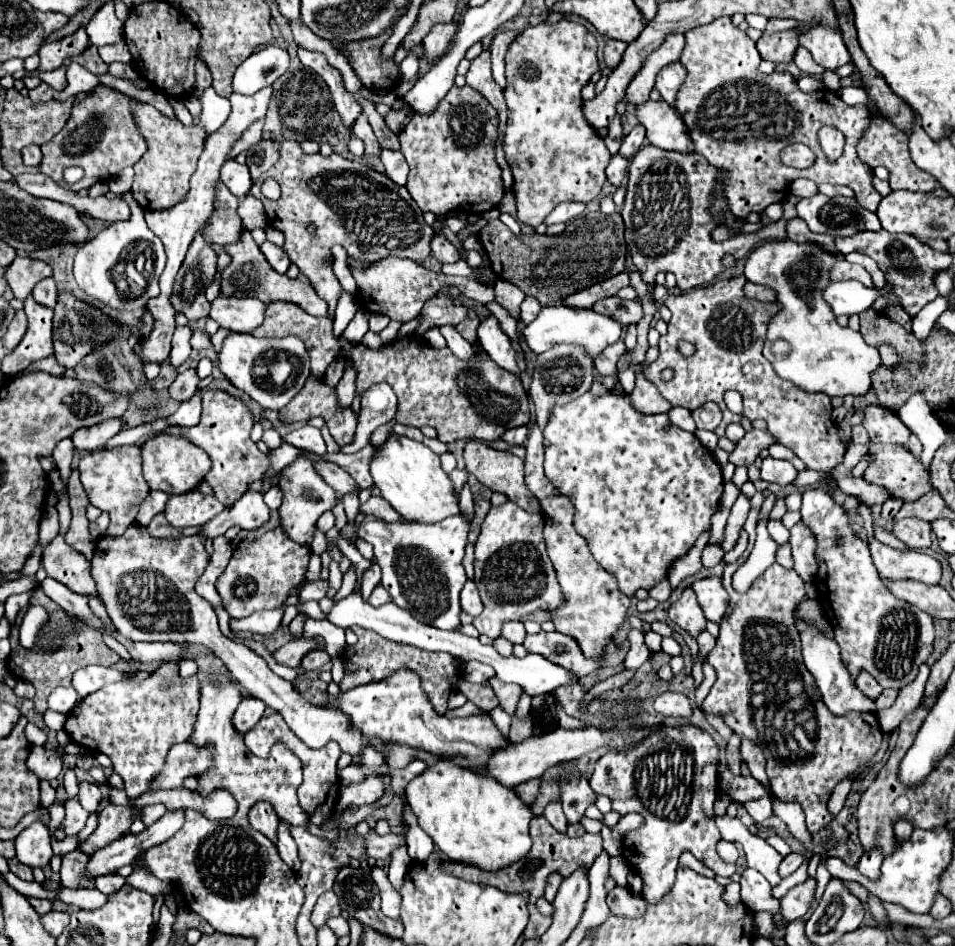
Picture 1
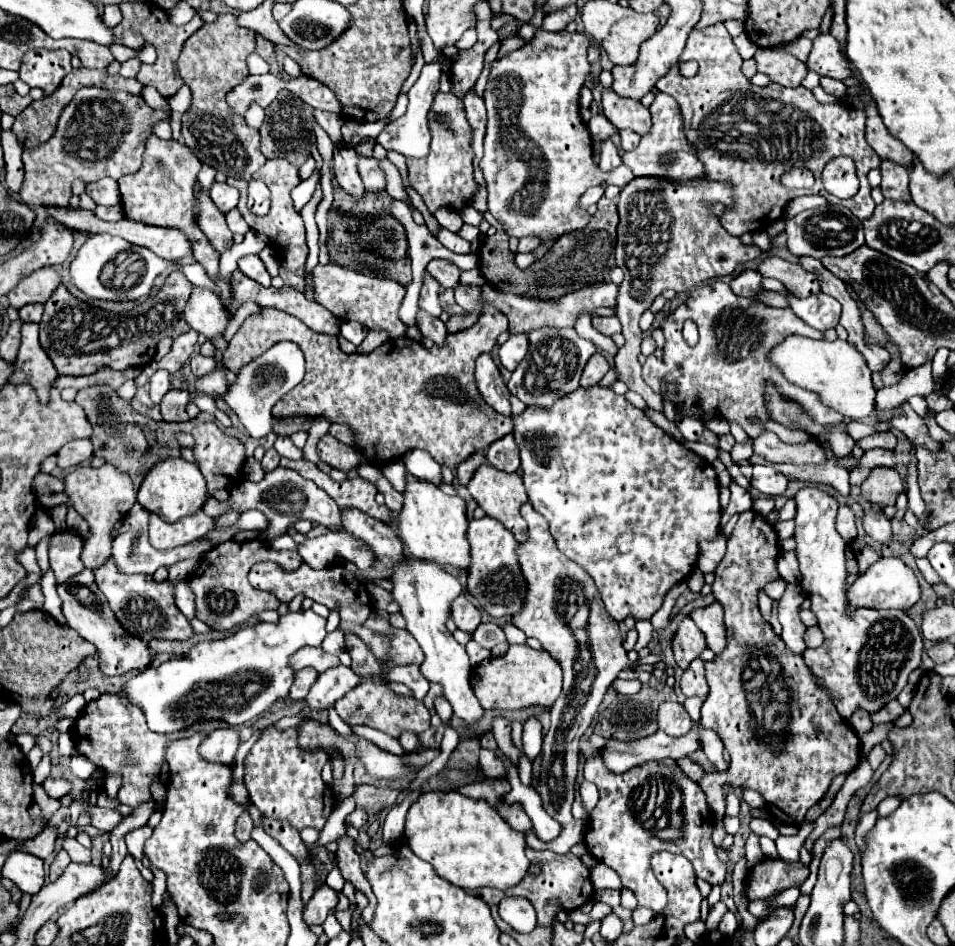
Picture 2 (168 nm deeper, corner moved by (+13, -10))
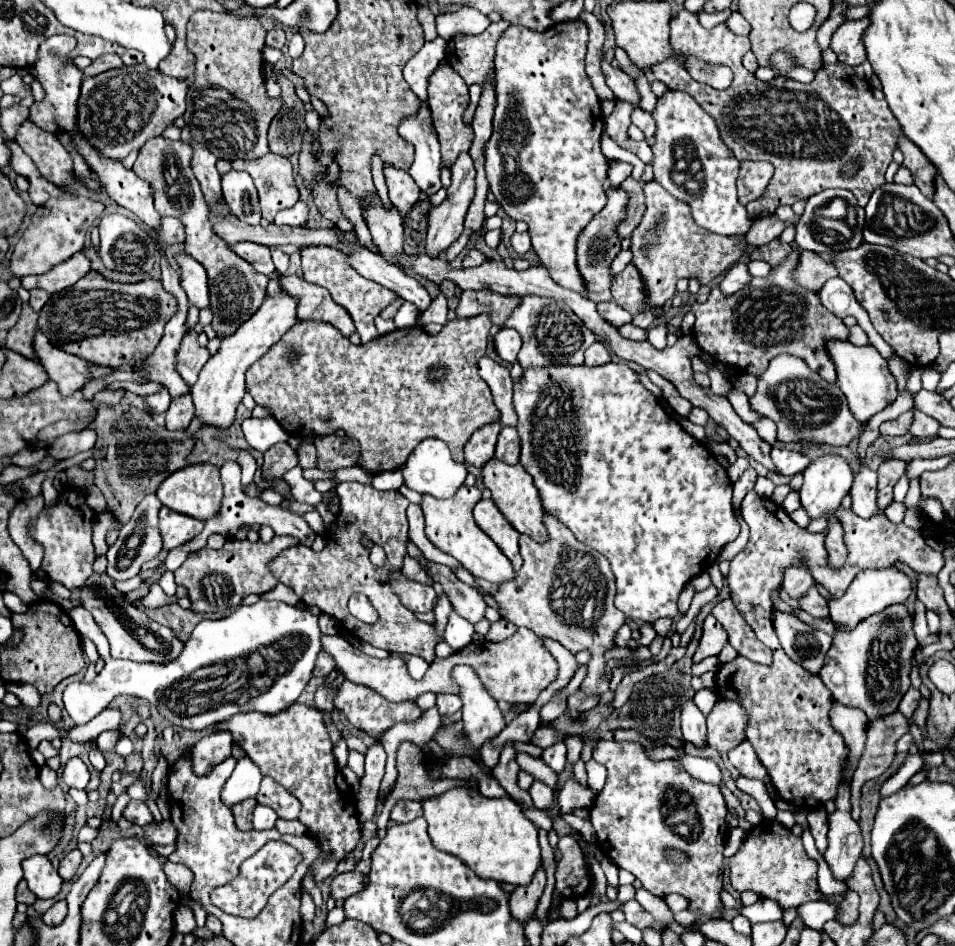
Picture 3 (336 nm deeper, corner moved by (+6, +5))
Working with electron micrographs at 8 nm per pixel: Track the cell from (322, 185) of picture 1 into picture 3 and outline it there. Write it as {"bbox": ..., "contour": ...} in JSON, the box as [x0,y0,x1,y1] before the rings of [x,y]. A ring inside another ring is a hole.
{"bbox":[232,152,299,222],"contour":[[[270,152],[256,160],[234,160],[232,170],[244,170],[252,176],[260,194],[262,216],[270,222],[278,210],[292,208],[299,200],[292,164],[284,156]]]}

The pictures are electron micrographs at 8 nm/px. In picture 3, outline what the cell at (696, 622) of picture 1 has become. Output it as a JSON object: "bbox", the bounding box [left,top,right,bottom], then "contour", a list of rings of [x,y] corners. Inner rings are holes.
{"bbox":[694,614,728,664],"contour":[[[710,614],[706,618],[706,622],[704,622],[704,634],[702,634],[700,646],[698,646],[696,654],[694,654],[694,662],[698,664],[698,662],[702,662],[708,656],[718,656],[726,644],[728,644],[728,636],[726,636],[724,628]]]}

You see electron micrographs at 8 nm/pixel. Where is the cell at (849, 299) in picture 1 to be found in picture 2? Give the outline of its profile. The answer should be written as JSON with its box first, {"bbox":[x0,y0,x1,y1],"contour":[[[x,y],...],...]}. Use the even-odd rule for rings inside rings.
{"bbox":[785,293,841,331],"contour":[[[785,293],[785,297],[789,299],[789,307],[793,309],[793,313],[799,315],[807,325],[811,325],[817,331],[831,329],[839,323],[841,303],[831,295],[817,293],[807,299],[799,299],[795,295]]]}

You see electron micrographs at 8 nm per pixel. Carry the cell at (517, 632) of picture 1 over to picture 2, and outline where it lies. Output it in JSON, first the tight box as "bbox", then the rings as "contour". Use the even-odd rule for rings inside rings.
{"bbox":[473,621,507,649],"contour":[[[493,621],[481,623],[481,625],[475,629],[473,639],[475,639],[481,647],[485,647],[485,649],[493,649],[497,643],[507,641],[503,629],[501,629],[497,623],[493,623]]]}

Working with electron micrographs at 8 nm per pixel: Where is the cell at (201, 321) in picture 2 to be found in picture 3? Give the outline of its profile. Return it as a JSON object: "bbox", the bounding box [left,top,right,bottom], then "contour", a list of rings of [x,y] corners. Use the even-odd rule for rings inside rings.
{"bbox":[176,254,210,308],"contour":[[[178,254],[176,262],[180,266],[180,286],[188,294],[190,304],[198,308],[208,308],[210,298],[208,298],[208,278],[204,266],[200,266],[188,254]]]}

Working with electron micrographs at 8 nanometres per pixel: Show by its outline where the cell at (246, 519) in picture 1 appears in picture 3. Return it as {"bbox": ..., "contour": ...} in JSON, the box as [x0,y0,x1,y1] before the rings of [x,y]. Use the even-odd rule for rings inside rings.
{"bbox":[106,494,162,580],"contour":[[[148,494],[136,508],[134,516],[130,518],[128,524],[124,524],[120,528],[120,538],[116,540],[114,546],[110,546],[106,558],[108,558],[108,576],[112,576],[114,580],[130,580],[134,578],[142,564],[150,562],[152,558],[156,558],[162,550],[162,538],[160,538],[160,530],[158,530],[158,510],[160,510],[160,500],[156,494]]]}

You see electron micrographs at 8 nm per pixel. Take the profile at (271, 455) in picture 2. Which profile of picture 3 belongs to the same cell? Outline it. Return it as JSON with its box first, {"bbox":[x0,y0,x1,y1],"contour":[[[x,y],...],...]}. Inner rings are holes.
{"bbox":[262,442,298,480],"contour":[[[280,442],[268,452],[264,452],[264,464],[262,464],[262,476],[266,480],[270,478],[282,478],[290,468],[298,464],[298,454],[292,450],[288,442]]]}

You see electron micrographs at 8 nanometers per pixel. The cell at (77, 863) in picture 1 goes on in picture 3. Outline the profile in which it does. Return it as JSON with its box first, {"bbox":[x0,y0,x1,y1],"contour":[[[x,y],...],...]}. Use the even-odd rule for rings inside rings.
{"bbox":[58,850,82,882],"contour":[[[72,850],[72,852],[68,852],[68,854],[62,858],[60,868],[58,868],[58,874],[62,876],[64,882],[70,882],[70,880],[76,876],[76,870],[78,870],[80,862],[82,862],[80,850]]]}

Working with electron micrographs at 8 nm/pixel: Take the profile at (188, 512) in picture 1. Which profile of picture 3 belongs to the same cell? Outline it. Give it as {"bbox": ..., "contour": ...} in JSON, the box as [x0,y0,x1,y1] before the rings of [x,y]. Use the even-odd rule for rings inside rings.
{"bbox":[160,506,204,550],"contour":[[[162,506],[160,510],[160,532],[162,532],[166,550],[174,550],[176,546],[190,542],[194,536],[202,532],[202,528],[204,528],[204,522],[196,518],[176,514],[166,506]]]}

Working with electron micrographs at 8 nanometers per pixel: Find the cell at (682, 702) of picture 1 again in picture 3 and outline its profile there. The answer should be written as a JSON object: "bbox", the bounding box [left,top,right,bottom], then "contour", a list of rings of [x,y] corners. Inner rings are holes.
{"bbox":[680,700,706,748],"contour":[[[692,700],[682,706],[680,720],[682,720],[684,740],[688,744],[694,744],[696,748],[706,748],[706,718]]]}

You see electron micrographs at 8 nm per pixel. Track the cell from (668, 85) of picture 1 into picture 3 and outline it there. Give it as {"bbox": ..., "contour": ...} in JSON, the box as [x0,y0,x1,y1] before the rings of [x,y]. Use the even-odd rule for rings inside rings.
{"bbox":[652,90,752,236],"contour":[[[676,90],[666,92],[658,100],[652,116],[656,120],[656,144],[652,146],[654,180],[676,200],[690,206],[692,218],[700,228],[720,236],[744,236],[752,228],[752,218],[736,194],[740,162],[724,144],[712,116],[708,116],[690,94]],[[676,168],[686,170],[688,176],[674,176]],[[696,182],[700,182],[702,188],[698,188]]]}

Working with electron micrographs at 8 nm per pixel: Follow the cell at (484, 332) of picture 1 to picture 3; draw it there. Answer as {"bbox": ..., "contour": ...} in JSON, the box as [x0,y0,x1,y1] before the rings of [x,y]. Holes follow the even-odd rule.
{"bbox":[478,356,516,426],"contour":[[[484,356],[478,362],[478,374],[480,374],[480,378],[486,380],[486,384],[492,390],[494,404],[500,410],[500,422],[504,426],[516,426],[516,412],[514,412],[514,406],[512,406],[512,378],[510,378],[510,372],[504,366],[500,366],[494,360]]]}

